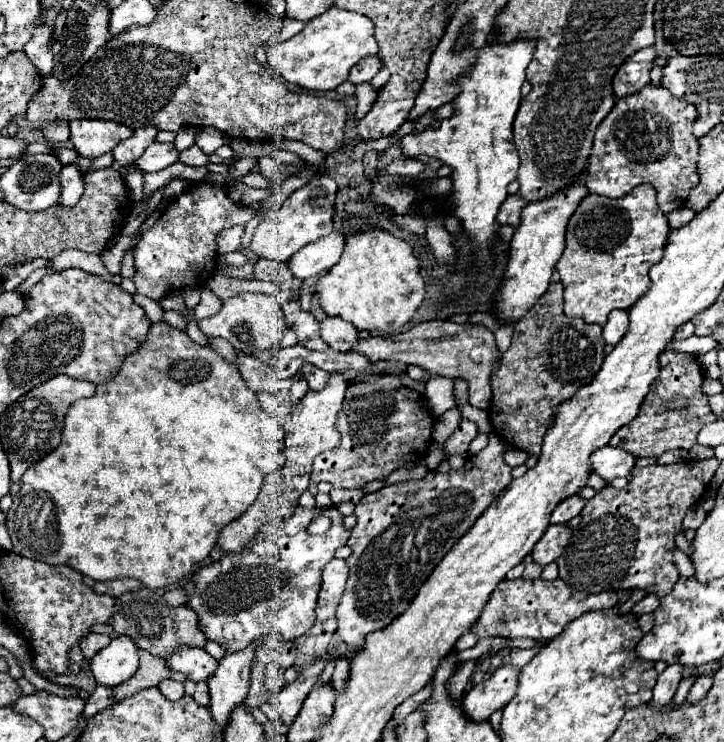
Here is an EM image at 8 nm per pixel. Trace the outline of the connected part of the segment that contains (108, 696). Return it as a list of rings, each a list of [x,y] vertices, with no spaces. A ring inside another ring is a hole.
[[[97,685],[94,692],[90,695],[88,706],[85,707],[82,715],[84,717],[89,718],[106,708],[107,706],[114,703],[113,700],[113,687],[104,687],[102,685]]]

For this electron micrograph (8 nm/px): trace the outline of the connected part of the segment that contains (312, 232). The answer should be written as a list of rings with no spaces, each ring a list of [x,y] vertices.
[[[320,173],[318,177],[312,177],[304,187],[296,189],[286,201],[282,201],[278,209],[272,209],[268,211],[268,215],[264,215],[262,223],[254,231],[250,249],[260,259],[288,261],[304,245],[332,233],[334,197],[336,197],[336,181],[328,173]]]

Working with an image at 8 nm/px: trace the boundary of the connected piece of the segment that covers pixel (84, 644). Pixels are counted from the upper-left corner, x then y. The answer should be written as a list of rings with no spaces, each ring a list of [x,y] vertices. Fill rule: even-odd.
[[[90,633],[80,641],[80,649],[84,653],[86,659],[92,659],[100,649],[104,649],[112,639],[108,635],[100,635],[100,633]]]

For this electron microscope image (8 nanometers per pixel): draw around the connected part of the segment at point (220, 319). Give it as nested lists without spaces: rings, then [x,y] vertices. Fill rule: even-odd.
[[[262,293],[234,295],[232,299],[222,303],[222,309],[216,315],[198,321],[198,325],[204,335],[224,337],[226,341],[230,341],[234,345],[236,351],[242,351],[248,355],[256,349],[278,347],[280,335],[286,329],[286,321],[284,321],[284,313],[282,313],[280,305],[276,303],[276,299],[272,295],[262,295]]]

